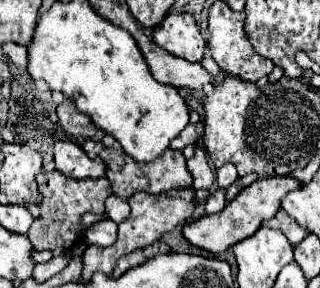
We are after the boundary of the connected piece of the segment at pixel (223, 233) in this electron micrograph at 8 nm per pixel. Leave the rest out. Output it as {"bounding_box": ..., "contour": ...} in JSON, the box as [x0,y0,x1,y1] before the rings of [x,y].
{"bounding_box":[183,177,303,253],"contour":[[[273,177],[273,179],[257,179],[255,183],[251,183],[249,187],[245,187],[231,203],[227,203],[227,207],[215,215],[205,215],[199,221],[187,223],[183,227],[183,235],[187,237],[189,243],[207,249],[211,253],[221,253],[231,249],[231,245],[237,245],[239,241],[255,235],[261,227],[263,221],[273,219],[275,213],[281,209],[281,199],[285,197],[285,193],[293,191],[293,189],[301,189],[303,183],[299,183],[293,177]]]}

